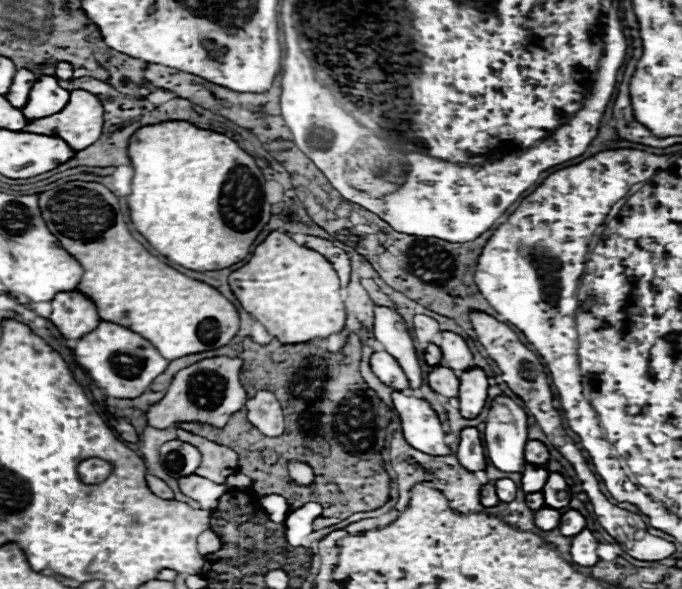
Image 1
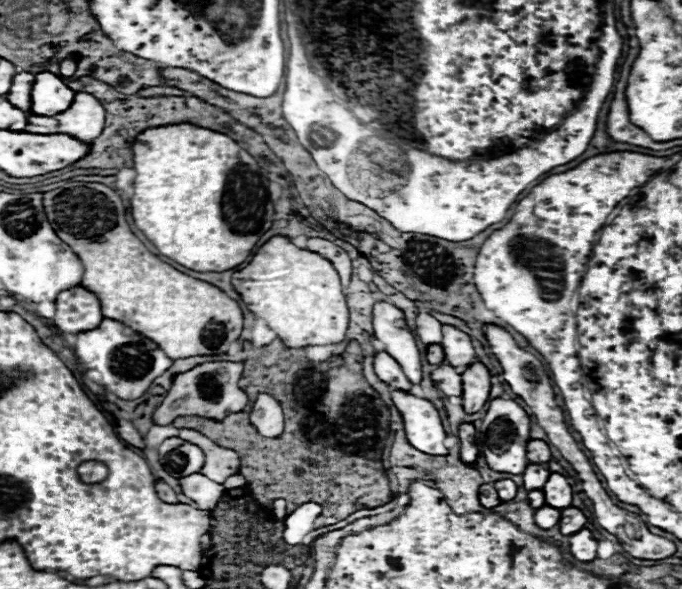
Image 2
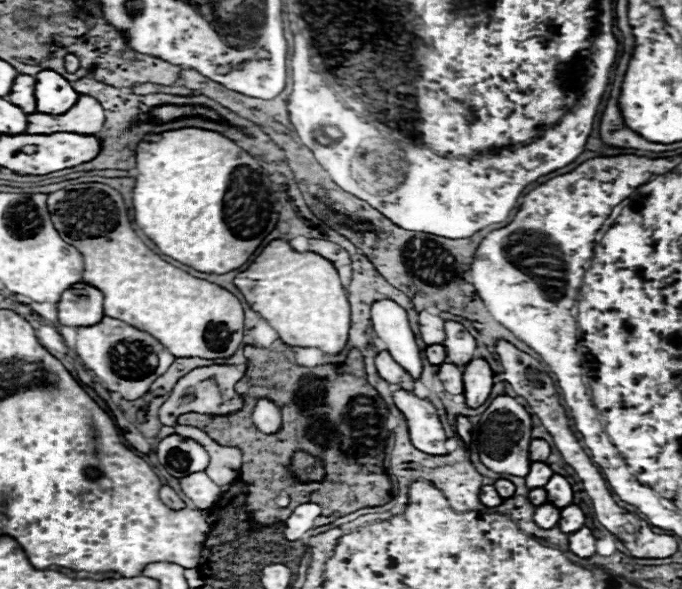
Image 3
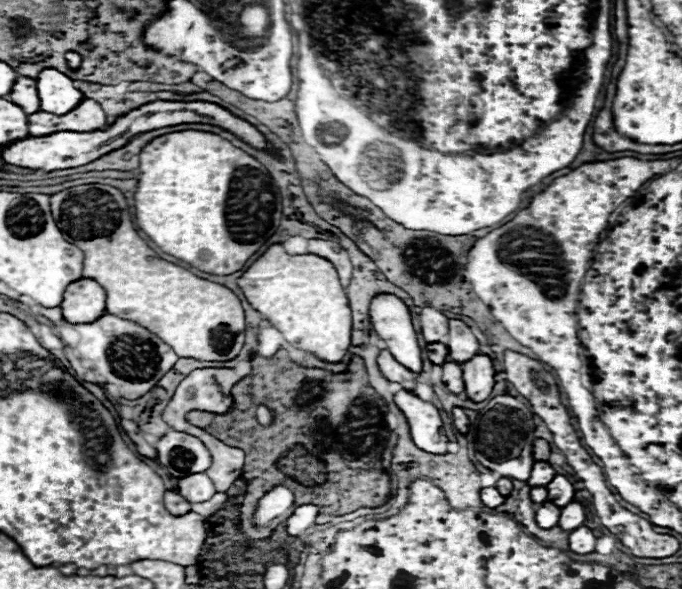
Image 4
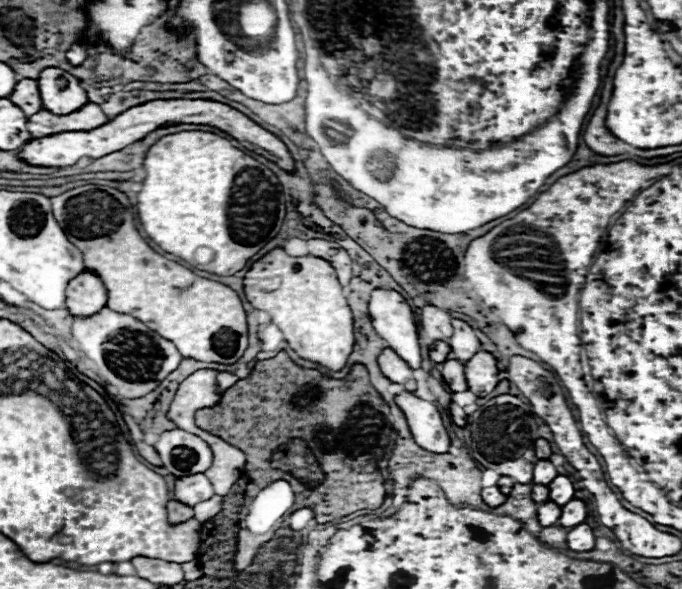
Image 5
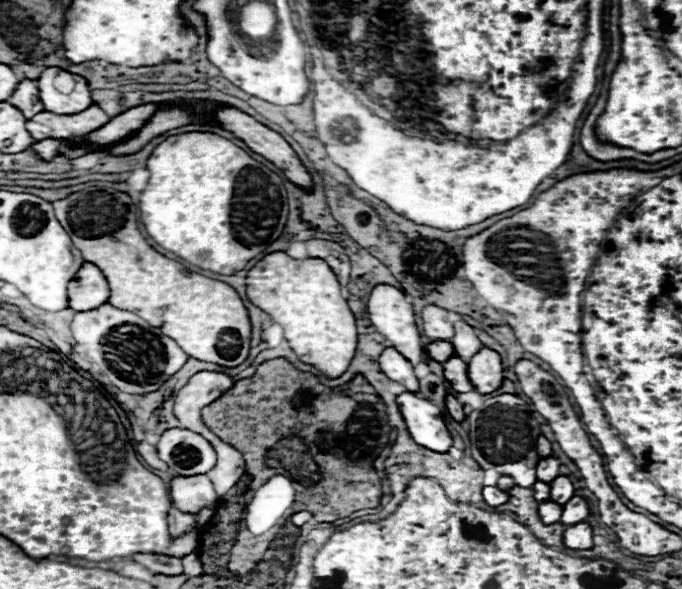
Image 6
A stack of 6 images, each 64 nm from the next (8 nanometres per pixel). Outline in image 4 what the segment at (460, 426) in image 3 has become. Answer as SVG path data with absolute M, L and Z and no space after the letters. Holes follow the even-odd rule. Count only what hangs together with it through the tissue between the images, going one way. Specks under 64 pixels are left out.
M454 406L454 408L452 408L452 418L454 418L454 426L456 426L462 434L466 434L466 432L468 432L468 426L470 426L466 412L464 412L462 408Z

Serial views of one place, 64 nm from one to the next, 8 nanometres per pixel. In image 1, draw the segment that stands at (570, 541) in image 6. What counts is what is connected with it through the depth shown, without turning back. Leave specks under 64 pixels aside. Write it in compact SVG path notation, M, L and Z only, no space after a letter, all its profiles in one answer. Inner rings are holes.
M584 528L578 536L572 538L572 544L570 544L572 560L580 566L594 566L598 562L596 548L598 548L598 540L590 530Z

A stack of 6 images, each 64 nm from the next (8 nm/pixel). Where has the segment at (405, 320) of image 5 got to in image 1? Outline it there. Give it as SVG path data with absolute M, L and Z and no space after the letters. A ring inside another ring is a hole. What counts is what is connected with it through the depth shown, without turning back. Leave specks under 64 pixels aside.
M376 306L372 332L374 332L374 338L386 348L386 352L392 358L396 358L396 362L402 366L410 382L410 388L420 388L422 370L416 356L414 340L406 328L404 318L388 306Z

